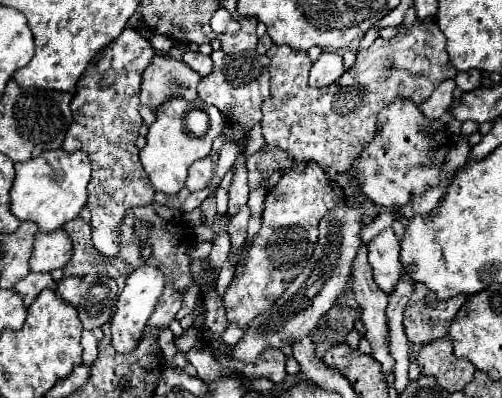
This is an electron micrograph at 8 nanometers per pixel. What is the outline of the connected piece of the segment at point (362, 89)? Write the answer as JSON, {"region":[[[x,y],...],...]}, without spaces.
{"region":[[[416,19],[412,27],[398,25],[398,33],[392,39],[378,37],[366,51],[360,51],[356,63],[330,87],[310,87],[308,76],[313,64],[306,51],[298,51],[288,45],[272,45],[266,53],[270,57],[270,97],[262,103],[262,131],[268,145],[288,151],[298,163],[316,161],[322,169],[332,167],[338,173],[346,173],[352,167],[354,157],[366,143],[366,115],[374,117],[384,105],[396,97],[408,97],[416,105],[422,105],[432,91],[446,79],[456,77],[456,67],[446,53],[446,39],[434,19]]]}

